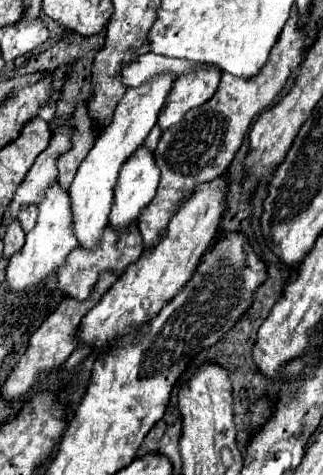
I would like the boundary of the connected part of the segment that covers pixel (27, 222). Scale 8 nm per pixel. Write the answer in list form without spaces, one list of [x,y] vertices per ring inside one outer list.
[[[23,206],[21,216],[17,216],[25,232],[29,232],[35,226],[35,218],[37,218],[37,206]]]

